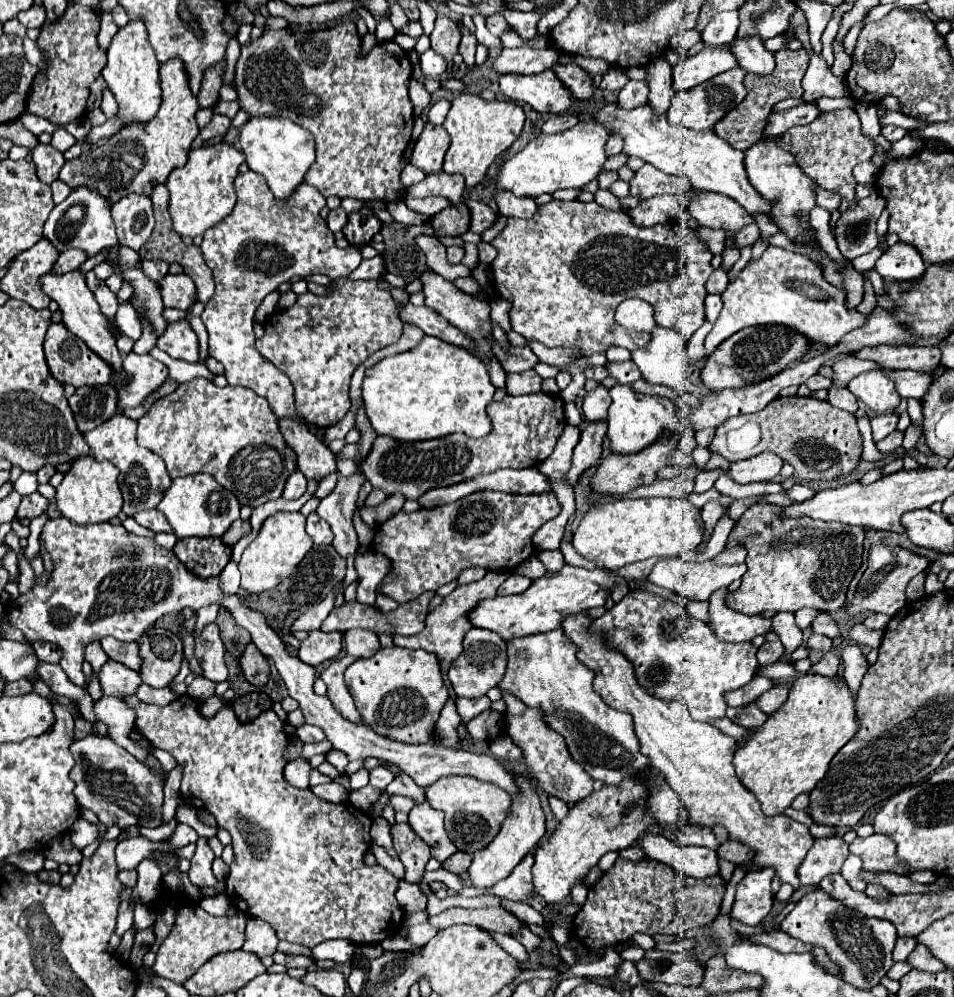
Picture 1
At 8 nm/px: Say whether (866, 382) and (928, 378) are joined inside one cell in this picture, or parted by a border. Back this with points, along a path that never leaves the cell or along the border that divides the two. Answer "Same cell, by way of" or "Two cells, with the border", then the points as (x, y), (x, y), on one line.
Two cells, with the border (883, 371), (884, 373), (886, 373), (886, 375), (891, 376), (891, 378), (895, 381), (896, 389), (898, 390), (898, 393), (900, 394), (901, 398)

